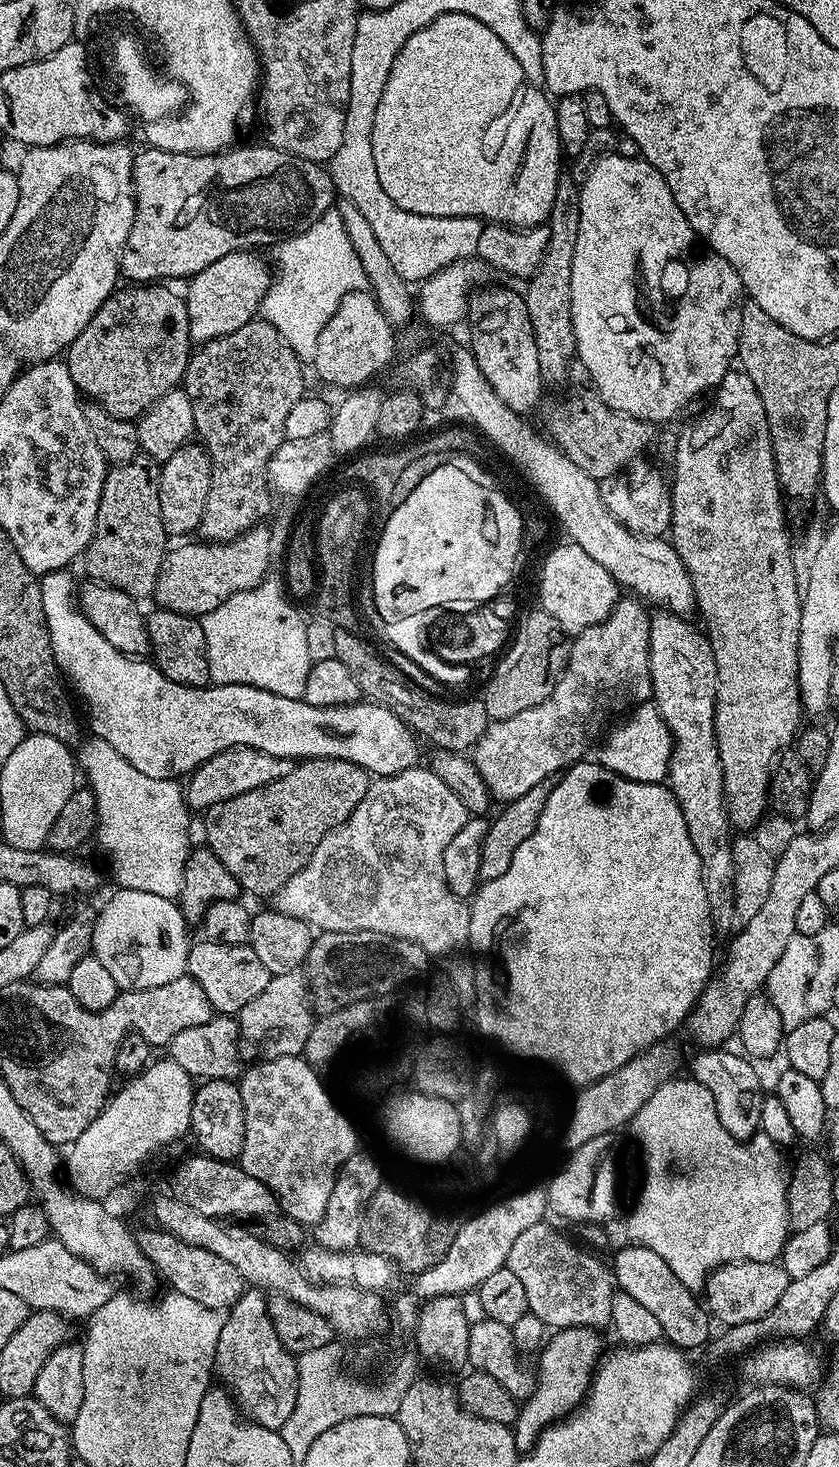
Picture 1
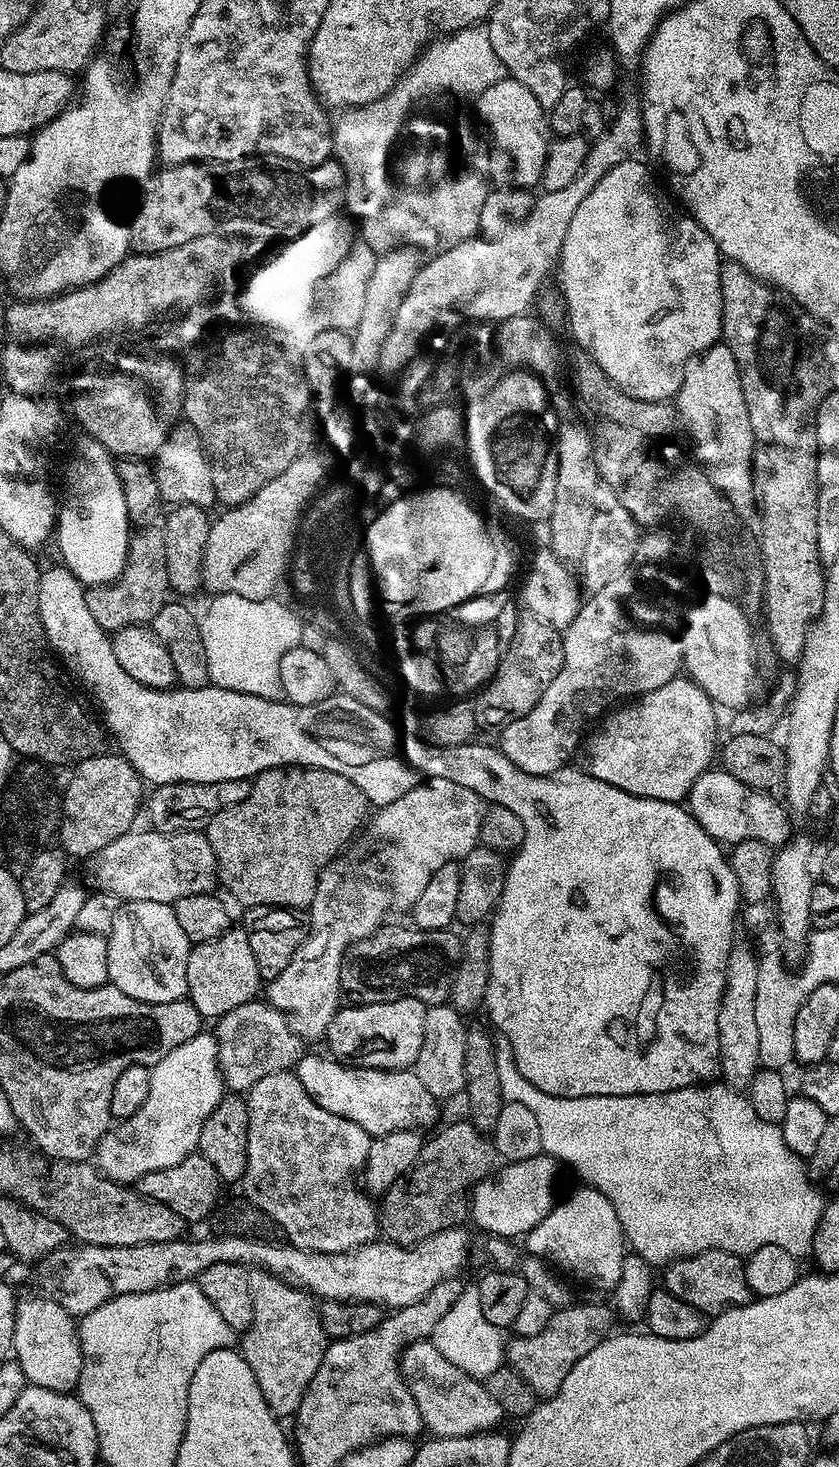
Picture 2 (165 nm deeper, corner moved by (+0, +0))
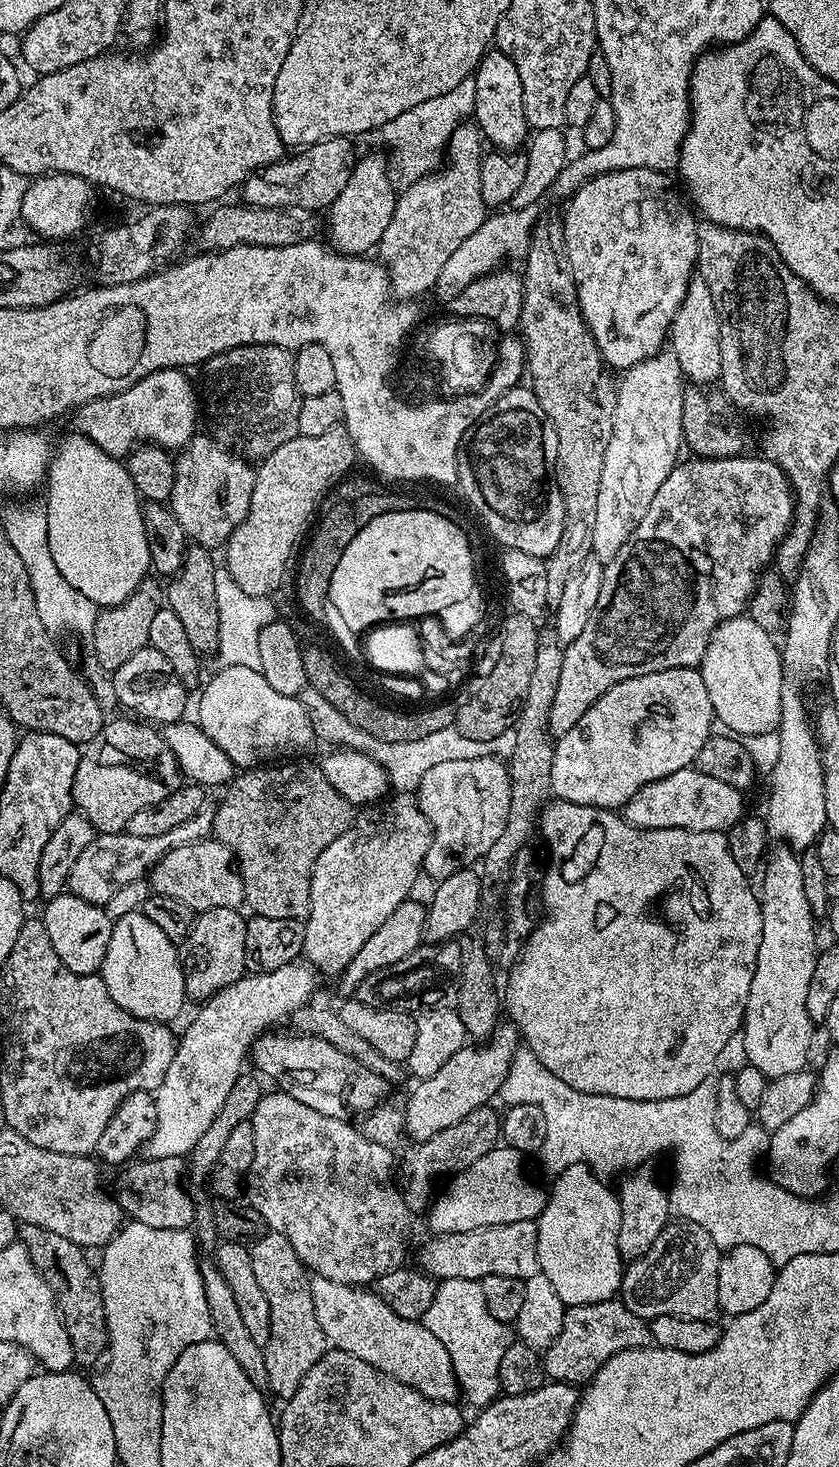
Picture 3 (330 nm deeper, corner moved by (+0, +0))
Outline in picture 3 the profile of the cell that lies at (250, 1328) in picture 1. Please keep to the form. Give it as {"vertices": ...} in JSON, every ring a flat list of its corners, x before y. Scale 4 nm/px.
{"vertices":[[269,1230,265,1236,253,1240,250,1245,252,1261,254,1262,254,1274,258,1277,258,1286,266,1290,266,1302,270,1302,270,1338,262,1345,266,1358,266,1385,267,1391,276,1396,287,1398,298,1390,302,1378,323,1358,324,1353,329,1351,328,1340,322,1334,322,1326,318,1326,318,1317,314,1315,314,1300,310,1294,310,1276,304,1263,298,1258,294,1246,290,1246,290,1238]]}

